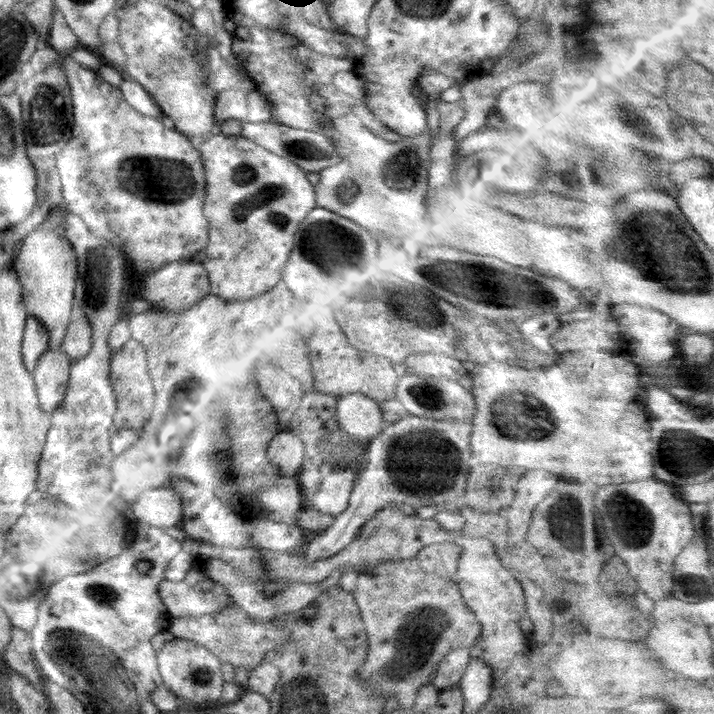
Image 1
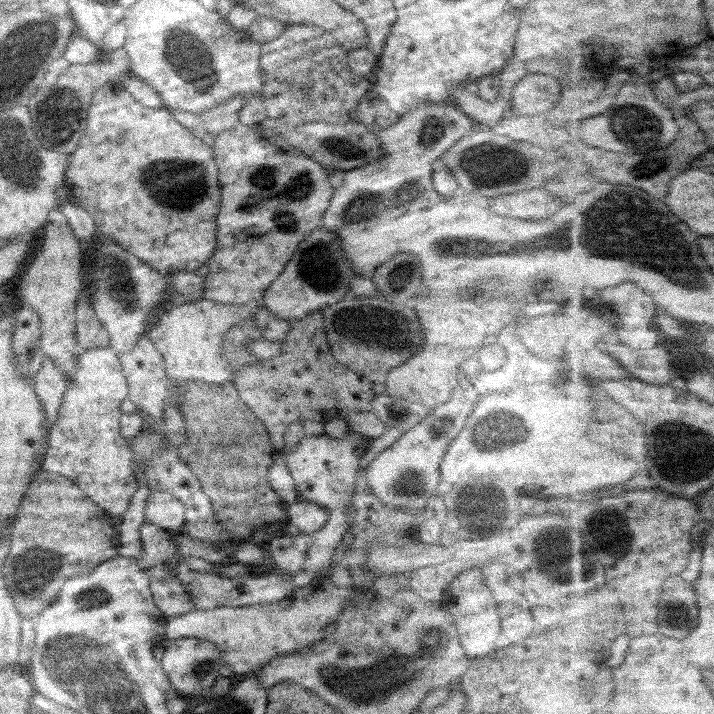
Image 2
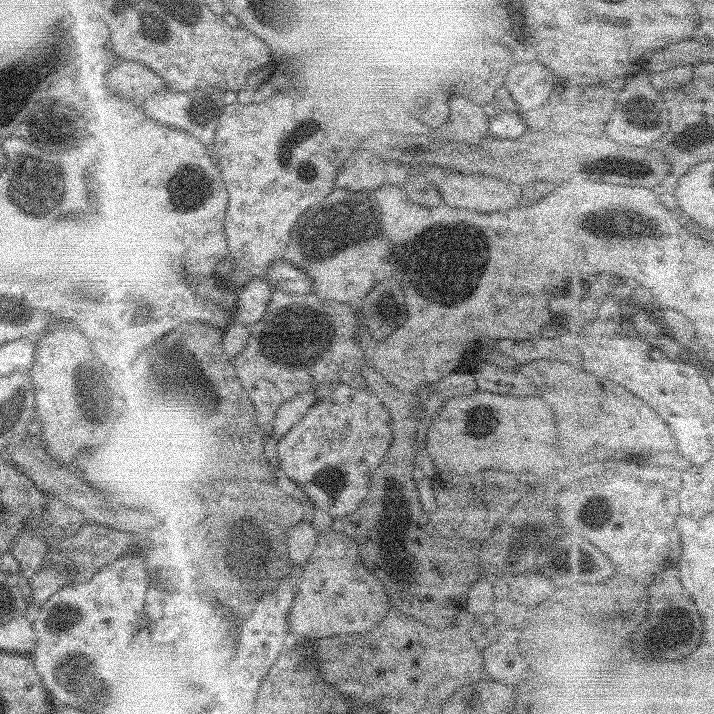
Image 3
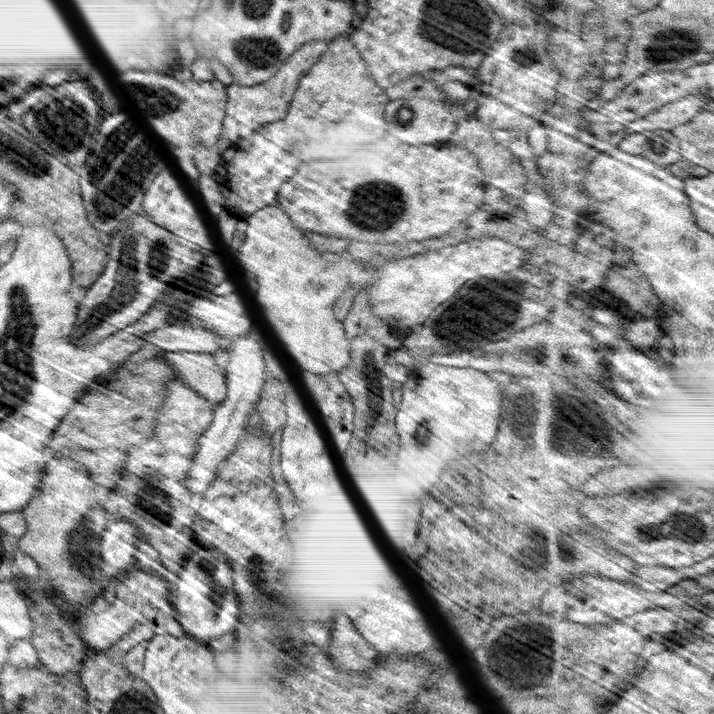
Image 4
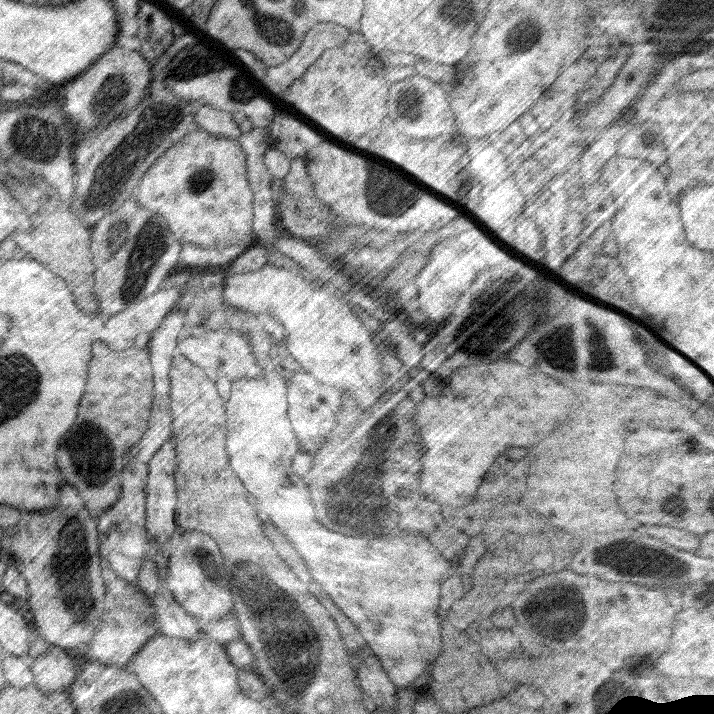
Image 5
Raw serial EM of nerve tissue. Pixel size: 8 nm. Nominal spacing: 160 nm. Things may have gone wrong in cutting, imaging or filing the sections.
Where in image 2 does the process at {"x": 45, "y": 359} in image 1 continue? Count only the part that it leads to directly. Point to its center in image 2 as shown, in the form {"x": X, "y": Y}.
{"x": 50, "y": 384}

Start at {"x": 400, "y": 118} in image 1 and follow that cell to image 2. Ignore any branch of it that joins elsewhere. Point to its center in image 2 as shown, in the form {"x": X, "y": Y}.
{"x": 454, "y": 23}

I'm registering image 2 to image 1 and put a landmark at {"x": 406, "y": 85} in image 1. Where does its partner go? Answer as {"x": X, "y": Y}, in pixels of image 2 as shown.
{"x": 426, "y": 69}

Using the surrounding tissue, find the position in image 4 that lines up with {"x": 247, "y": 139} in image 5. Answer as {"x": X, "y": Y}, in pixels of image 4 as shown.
{"x": 206, "y": 180}

